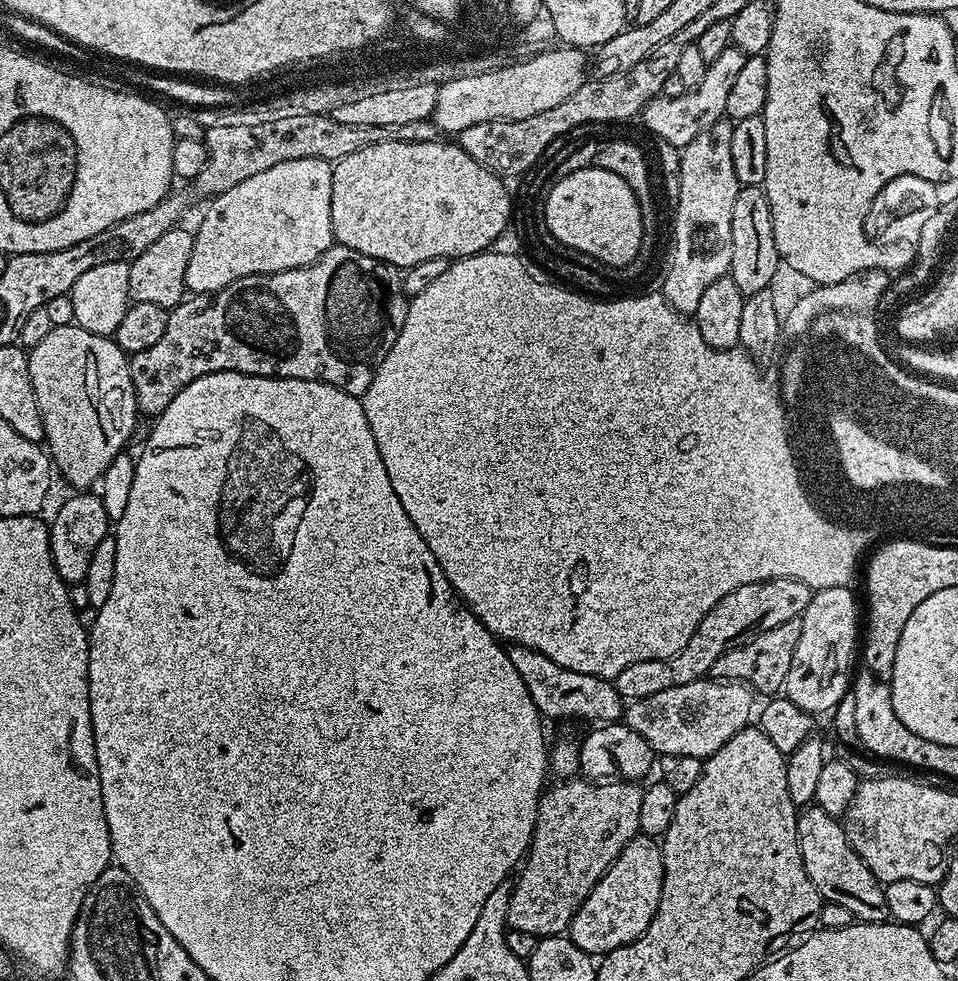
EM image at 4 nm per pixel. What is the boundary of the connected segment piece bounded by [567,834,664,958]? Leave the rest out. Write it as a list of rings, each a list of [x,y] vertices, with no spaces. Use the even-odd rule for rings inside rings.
[[[637,834],[622,850],[622,854],[618,854],[618,858],[614,858],[614,862],[606,870],[606,874],[602,874],[602,878],[598,878],[594,890],[590,890],[590,894],[586,894],[586,902],[582,902],[582,906],[578,906],[567,931],[574,946],[578,946],[578,950],[586,950],[594,958],[602,958],[606,953],[618,950],[618,946],[626,946],[637,940],[646,930],[646,926],[650,926],[650,922],[658,910],[658,898],[662,898],[663,877],[664,867],[662,866],[660,844],[651,836]]]

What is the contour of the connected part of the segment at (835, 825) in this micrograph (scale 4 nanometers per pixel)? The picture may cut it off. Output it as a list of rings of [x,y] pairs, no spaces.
[[[808,806],[797,815],[798,850],[806,866],[810,882],[820,891],[821,901],[838,902],[845,910],[850,910],[853,921],[861,924],[878,924],[889,919],[884,885],[858,858],[844,833],[843,823],[837,817],[826,814],[826,810]]]

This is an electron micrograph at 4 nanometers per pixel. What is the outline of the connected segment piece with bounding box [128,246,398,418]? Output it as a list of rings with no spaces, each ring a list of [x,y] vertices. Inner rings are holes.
[[[333,246],[327,248],[317,260],[301,268],[271,272],[270,274],[254,274],[246,278],[238,278],[234,282],[230,282],[230,286],[217,292],[189,295],[177,308],[169,311],[166,330],[162,333],[161,340],[147,350],[131,353],[128,365],[130,366],[130,378],[134,382],[137,409],[143,415],[145,412],[149,418],[155,418],[160,415],[162,410],[166,410],[166,406],[170,406],[170,402],[174,402],[174,398],[182,389],[190,386],[190,382],[194,382],[206,374],[218,374],[219,372],[241,372],[247,376],[271,376],[278,380],[317,380],[323,384],[333,384],[335,388],[351,396],[363,397],[378,366],[384,361],[390,346],[396,340],[398,331],[397,325],[395,323],[392,325],[392,320],[388,317],[388,304],[384,301],[384,288],[380,285],[379,270],[381,271],[374,258],[370,258],[366,254],[358,254],[358,250]]]

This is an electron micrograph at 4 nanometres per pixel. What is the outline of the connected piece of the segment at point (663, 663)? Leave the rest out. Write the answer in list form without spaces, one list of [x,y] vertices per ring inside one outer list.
[[[789,576],[743,584],[730,590],[730,594],[722,597],[714,610],[710,610],[710,614],[698,622],[698,630],[690,634],[690,642],[678,650],[678,654],[665,660],[650,658],[650,662],[630,662],[630,666],[626,666],[626,670],[622,670],[622,674],[615,678],[618,694],[625,702],[631,702],[650,698],[650,694],[671,690],[674,686],[686,686],[686,682],[705,679],[711,673],[714,662],[718,662],[726,650],[744,643],[757,632],[774,630],[774,626],[782,626],[782,622],[799,620],[806,606],[810,606],[813,591],[810,586],[806,586],[806,582]]]

